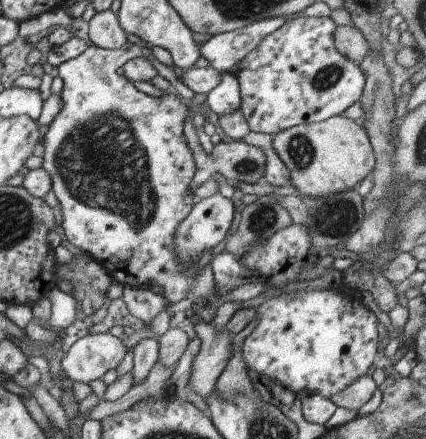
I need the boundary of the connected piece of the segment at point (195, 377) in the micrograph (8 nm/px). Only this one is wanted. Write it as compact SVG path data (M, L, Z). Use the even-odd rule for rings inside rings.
M191 314L192 330L199 339L199 350L190 364L188 387L198 397L207 399L214 388L216 379L230 357L230 337L225 327L221 331L214 331L206 322L195 319Z

